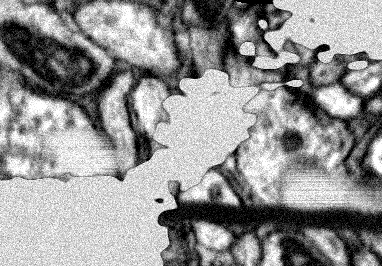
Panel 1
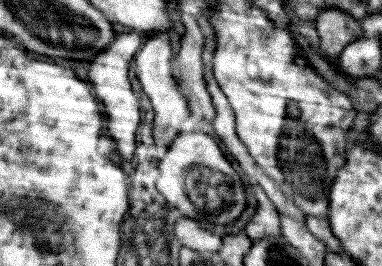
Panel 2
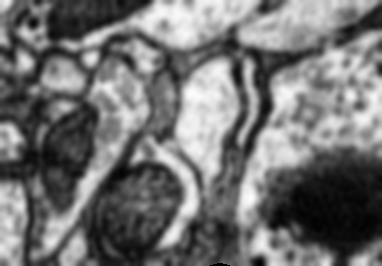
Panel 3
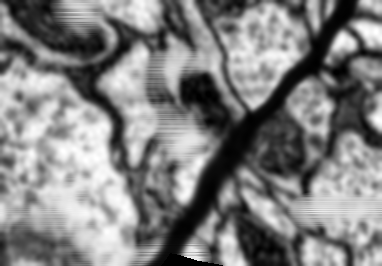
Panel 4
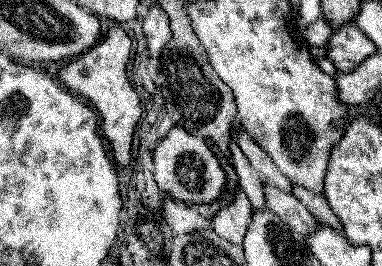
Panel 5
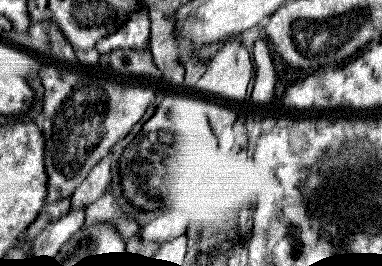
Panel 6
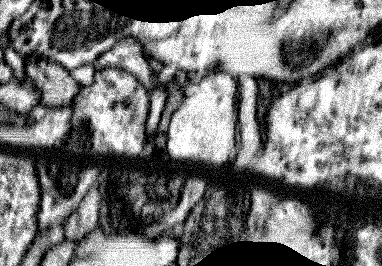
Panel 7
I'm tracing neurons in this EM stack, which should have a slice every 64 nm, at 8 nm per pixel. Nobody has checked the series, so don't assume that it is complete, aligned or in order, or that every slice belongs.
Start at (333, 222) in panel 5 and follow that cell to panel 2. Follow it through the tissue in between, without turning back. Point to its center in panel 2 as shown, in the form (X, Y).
(320, 228)

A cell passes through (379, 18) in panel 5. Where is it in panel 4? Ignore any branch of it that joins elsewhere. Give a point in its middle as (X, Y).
(379, 37)

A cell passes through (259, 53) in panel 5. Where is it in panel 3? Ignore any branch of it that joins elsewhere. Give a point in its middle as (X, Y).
(78, 143)

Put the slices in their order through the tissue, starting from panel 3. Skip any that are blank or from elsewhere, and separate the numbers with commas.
3, 7, 6, 1, 2, 4, 5

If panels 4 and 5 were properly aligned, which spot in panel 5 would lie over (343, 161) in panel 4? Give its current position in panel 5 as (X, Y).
(355, 158)

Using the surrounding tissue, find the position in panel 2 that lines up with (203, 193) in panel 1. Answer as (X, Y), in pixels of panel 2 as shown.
(202, 154)

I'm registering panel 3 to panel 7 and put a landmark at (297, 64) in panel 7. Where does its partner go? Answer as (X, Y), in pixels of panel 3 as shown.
(301, 43)

